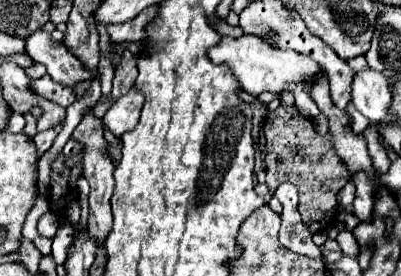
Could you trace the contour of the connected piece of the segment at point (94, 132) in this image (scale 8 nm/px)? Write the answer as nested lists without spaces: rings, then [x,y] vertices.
[[[92,110],[84,116],[84,120],[76,126],[74,140],[78,140],[80,144],[84,144],[84,178],[90,184],[90,194],[88,194],[88,204],[90,204],[90,214],[88,214],[88,230],[90,234],[94,234],[94,238],[98,238],[98,246],[102,246],[102,242],[106,240],[106,234],[110,234],[110,226],[112,226],[112,210],[110,210],[110,198],[112,198],[112,190],[114,190],[114,164],[112,158],[108,154],[108,142],[102,136],[102,120],[94,118]]]

